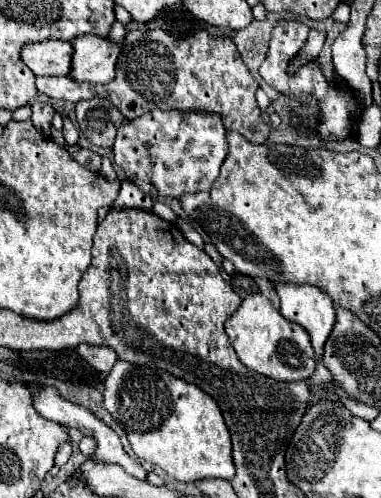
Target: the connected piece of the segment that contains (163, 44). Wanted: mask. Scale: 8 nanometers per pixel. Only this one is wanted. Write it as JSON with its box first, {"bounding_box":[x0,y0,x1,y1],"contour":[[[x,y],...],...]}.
{"bounding_box":[36,30,268,144],"contour":[[[150,30],[148,34],[128,32],[124,38],[120,60],[116,64],[116,78],[110,84],[80,83],[66,76],[38,76],[36,86],[38,92],[46,94],[52,100],[64,100],[74,104],[78,100],[88,100],[94,94],[104,96],[112,100],[112,104],[116,104],[116,108],[128,120],[138,118],[156,108],[206,108],[218,112],[224,118],[224,126],[228,130],[240,132],[250,142],[260,144],[268,138],[268,126],[264,124],[254,98],[258,82],[244,66],[234,42],[230,38],[212,38],[206,30],[194,32],[188,38],[174,38],[164,30]]]}

